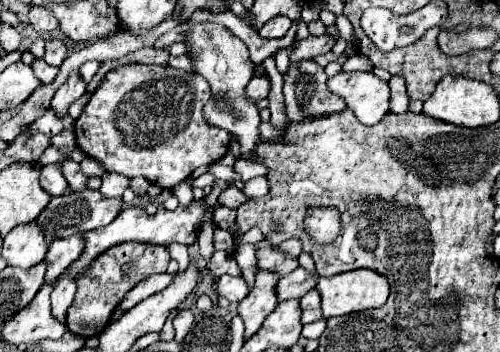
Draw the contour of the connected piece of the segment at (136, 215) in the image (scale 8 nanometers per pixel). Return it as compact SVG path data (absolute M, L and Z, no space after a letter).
M193 199L189 205L185 207L177 207L175 211L167 211L167 209L159 209L155 215L147 215L143 211L143 207L139 205L129 205L125 207L117 219L113 223L109 223L107 227L99 227L97 231L89 231L83 235L85 239L85 249L81 253L81 257L77 261L71 263L71 267L67 269L69 275L73 275L73 279L85 271L85 267L89 267L89 263L101 255L101 251L107 251L109 247L123 243L123 241L143 241L143 243L153 243L153 245L171 245L171 243L183 243L183 245L193 245L199 237L199 225L203 225L207 213L213 219L213 207L205 205L205 199Z

